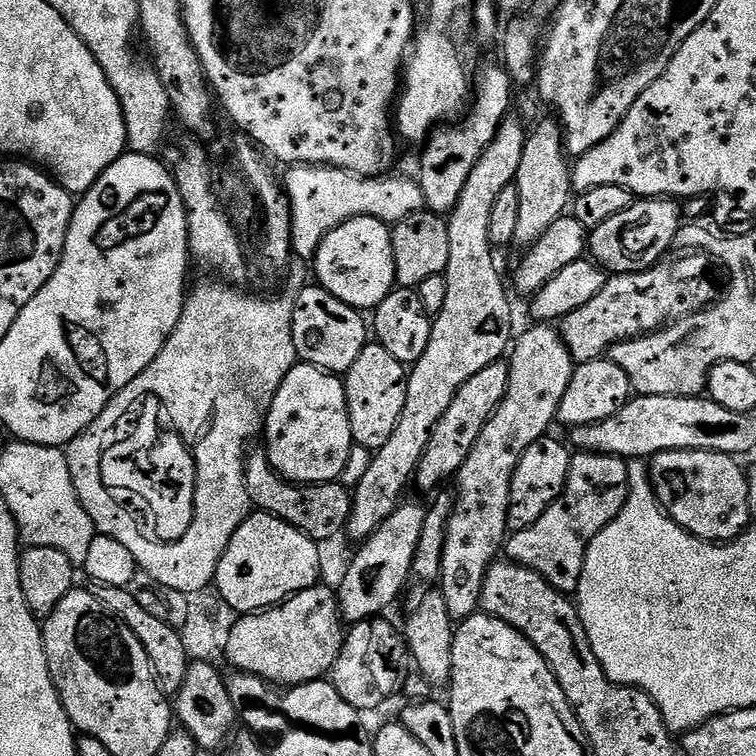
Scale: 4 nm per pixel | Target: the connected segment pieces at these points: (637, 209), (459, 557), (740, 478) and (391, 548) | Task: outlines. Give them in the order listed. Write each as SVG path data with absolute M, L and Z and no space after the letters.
M640 198L622 214L591 229L587 251L605 273L645 272L669 255L682 227L682 208L672 198Z
M536 322L531 325L533 328L528 328L524 333L517 335L514 340L514 347L511 349L510 357L507 361L508 369L510 370L510 382L506 394L502 398L502 402L498 406L498 410L494 410L494 414L490 418L490 422L486 422L486 426L482 426L482 434L478 434L478 442L474 446L474 450L470 450L470 458L466 458L466 462L460 467L460 471L454 477L456 483L456 496L454 495L454 507L452 517L448 520L448 529L446 530L446 542L442 550L442 570L440 571L440 579L438 581L438 591L446 598L446 610L450 610L450 618L453 622L459 622L470 618L475 612L481 611L482 605L482 586L486 574L490 570L492 564L497 563L499 554L505 547L506 541L510 535L508 530L508 507L510 506L510 482L514 478L514 470L518 470L518 462L522 458L522 454L526 454L526 450L530 450L530 446L534 446L534 442L538 442L543 436L549 435L551 424L557 423L556 411L562 402L562 394L566 394L566 386L570 386L570 378L572 377L572 369L574 361L572 355L568 352L568 347L564 345L564 339L560 336L559 331L551 323Z
M670 450L651 457L650 464L652 464L652 468L650 467L652 488L660 500L661 508L691 536L706 540L710 544L727 544L729 540L743 536L749 531L753 521L750 518L750 505L746 498L748 474L743 467L740 469L741 461L737 457L710 450Z
M401 503L400 507L395 508L390 514L390 518L386 518L386 522L379 530L357 547L360 549L357 550L356 557L349 562L348 569L340 580L340 588L338 587L340 615L345 625L353 626L384 614L384 611L399 598L400 591L410 584L414 550L418 550L418 538L422 538L425 515L425 505Z

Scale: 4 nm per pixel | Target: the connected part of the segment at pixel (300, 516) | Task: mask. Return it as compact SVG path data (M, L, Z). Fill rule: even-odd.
M263 455L254 456L247 461L244 470L253 509L282 518L317 542L332 540L347 529L352 513L352 492L343 484L293 484L291 480L277 474Z

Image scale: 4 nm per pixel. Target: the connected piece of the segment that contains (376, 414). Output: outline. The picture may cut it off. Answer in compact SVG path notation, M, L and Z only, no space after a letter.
M370 342L362 350L362 354L358 354L354 366L350 366L343 381L355 447L375 450L386 446L390 434L394 434L394 426L398 426L398 418L402 418L402 406L406 406L406 365L398 362L398 358L390 354L390 350Z

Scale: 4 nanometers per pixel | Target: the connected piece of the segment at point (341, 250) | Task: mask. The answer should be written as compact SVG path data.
M354 217L326 234L314 259L315 283L357 310L374 310L397 287L389 225L372 217Z

